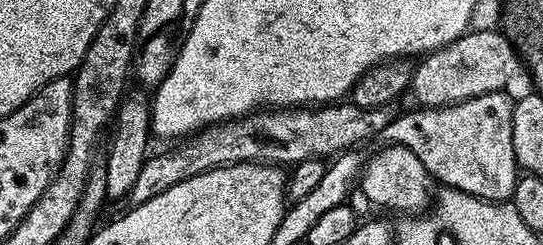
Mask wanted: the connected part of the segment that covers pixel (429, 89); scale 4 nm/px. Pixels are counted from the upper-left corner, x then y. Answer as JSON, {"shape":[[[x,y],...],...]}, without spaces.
{"shape":[[[469,30],[437,52],[427,53],[417,64],[420,65],[411,69],[412,81],[406,92],[409,97],[412,95],[413,105],[422,108],[446,108],[482,94],[503,92],[515,78],[516,71],[519,73],[522,68],[516,51],[499,30]]]}

